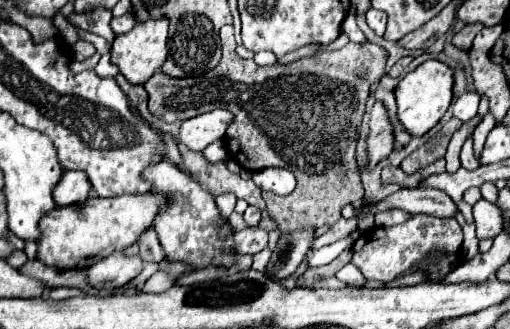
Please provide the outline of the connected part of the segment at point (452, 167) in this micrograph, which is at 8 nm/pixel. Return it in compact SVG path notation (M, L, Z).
M474 117L474 121L470 123L464 123L456 135L452 135L452 141L448 145L448 151L446 151L446 171L448 173L456 173L460 169L460 149L462 149L462 143L466 141L466 137L474 131L474 127L480 123L478 117Z

